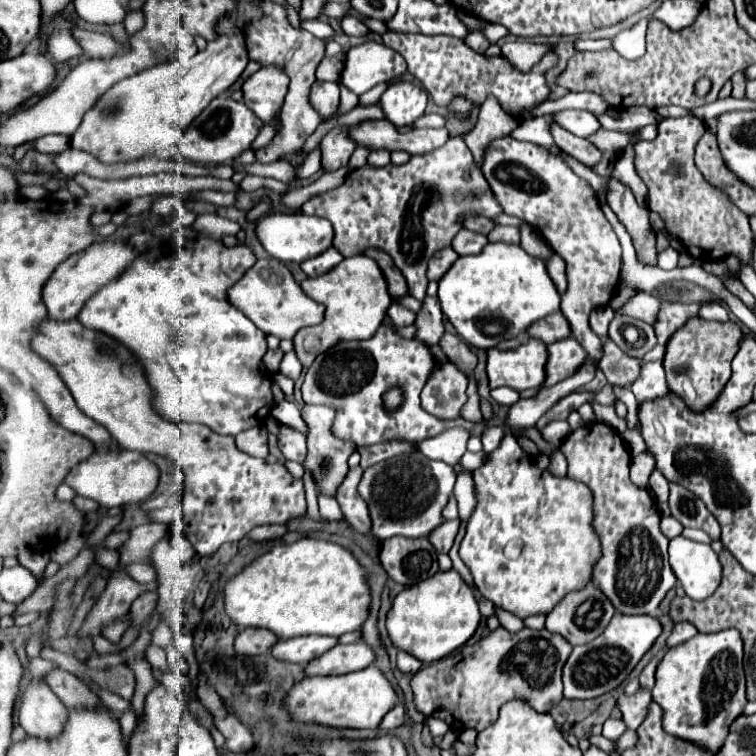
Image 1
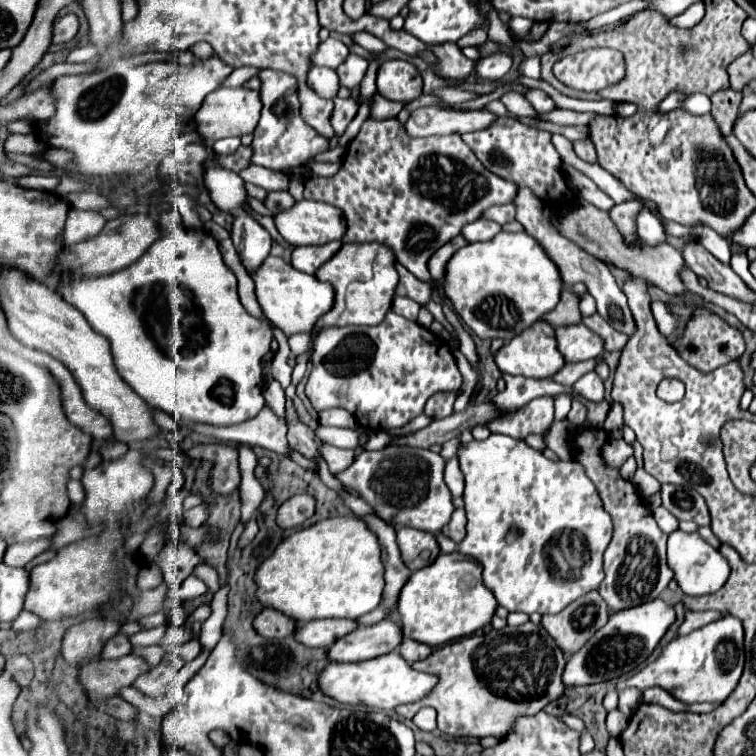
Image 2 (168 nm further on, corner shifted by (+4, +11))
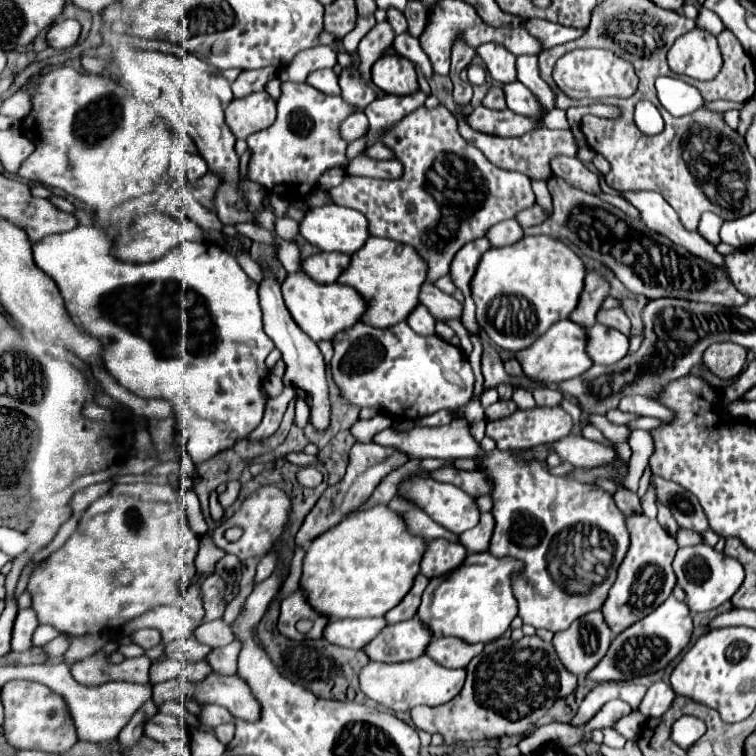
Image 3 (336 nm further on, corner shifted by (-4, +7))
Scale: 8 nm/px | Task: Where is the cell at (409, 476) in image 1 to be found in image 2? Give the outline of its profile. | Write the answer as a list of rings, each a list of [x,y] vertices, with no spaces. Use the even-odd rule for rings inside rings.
[[[383,448],[377,452],[365,450],[347,470],[337,474],[337,480],[359,490],[363,500],[367,500],[383,520],[435,534],[449,524],[455,510],[451,492],[443,480],[443,468],[445,460],[423,448]]]

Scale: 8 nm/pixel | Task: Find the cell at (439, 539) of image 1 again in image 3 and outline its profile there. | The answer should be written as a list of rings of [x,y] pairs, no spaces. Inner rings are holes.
[[[489,512],[481,514],[475,528],[465,530],[459,540],[467,548],[467,552],[485,552],[489,548],[489,536],[493,532],[493,516]]]

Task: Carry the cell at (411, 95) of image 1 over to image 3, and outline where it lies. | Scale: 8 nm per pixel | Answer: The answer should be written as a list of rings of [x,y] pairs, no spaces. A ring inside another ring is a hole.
[[[381,56],[373,66],[373,82],[395,96],[409,96],[419,92],[415,64],[401,56]]]

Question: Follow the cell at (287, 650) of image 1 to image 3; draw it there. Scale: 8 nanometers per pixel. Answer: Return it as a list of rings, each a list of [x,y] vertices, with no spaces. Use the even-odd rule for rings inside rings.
[[[345,618],[345,620],[331,620],[325,626],[323,638],[329,644],[337,644],[343,648],[359,650],[369,640],[373,640],[381,628],[385,626],[385,618]]]

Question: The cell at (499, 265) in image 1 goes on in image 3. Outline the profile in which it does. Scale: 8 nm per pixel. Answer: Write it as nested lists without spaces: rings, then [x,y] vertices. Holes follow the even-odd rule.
[[[525,236],[511,246],[489,248],[471,280],[477,324],[495,346],[519,352],[545,334],[551,324],[565,320],[573,312],[583,290],[583,278],[585,266],[581,258],[567,244],[549,236]]]

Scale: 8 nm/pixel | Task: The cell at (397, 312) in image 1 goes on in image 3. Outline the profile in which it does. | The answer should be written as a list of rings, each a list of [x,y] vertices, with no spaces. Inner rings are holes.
[[[417,304],[415,310],[409,314],[407,318],[407,324],[417,332],[417,334],[423,334],[423,336],[429,336],[429,334],[435,334],[435,318],[429,314],[429,310],[423,306],[423,304]]]

